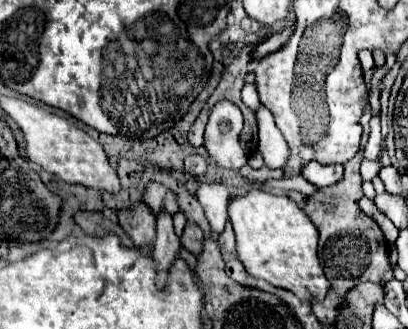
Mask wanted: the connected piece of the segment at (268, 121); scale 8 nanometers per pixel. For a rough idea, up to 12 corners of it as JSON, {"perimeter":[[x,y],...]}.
{"perimeter":[[265,105],[255,111],[257,151],[269,169],[283,167],[289,147]]}

